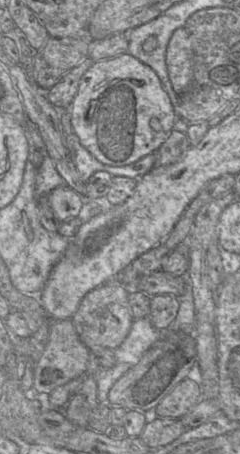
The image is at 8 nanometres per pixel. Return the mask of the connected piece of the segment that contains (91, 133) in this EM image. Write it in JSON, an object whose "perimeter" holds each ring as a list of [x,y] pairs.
{"perimeter":[[[129,53],[94,62],[80,80],[78,92],[70,106],[73,132],[80,143],[100,162],[125,166],[156,153],[173,130],[178,118],[174,105],[163,89],[156,72]]]}

